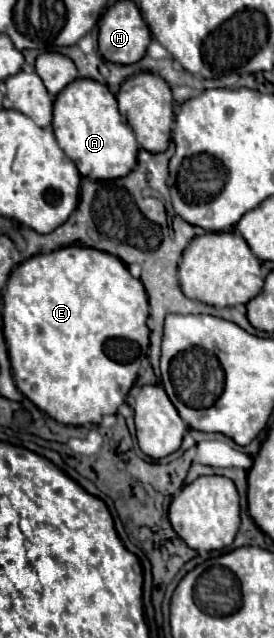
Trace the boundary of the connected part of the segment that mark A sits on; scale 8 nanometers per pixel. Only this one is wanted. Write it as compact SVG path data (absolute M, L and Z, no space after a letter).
M91 78L73 80L69 86L65 86L65 90L61 90L61 94L57 94L55 104L53 104L53 132L55 132L55 138L57 138L59 146L63 148L63 152L77 166L79 174L87 176L91 180L123 178L133 170L133 166L137 162L137 150L139 150L137 140L135 140L127 120L123 120L123 116L119 114L115 96L109 92L107 86L99 84L97 80L91 80Z

